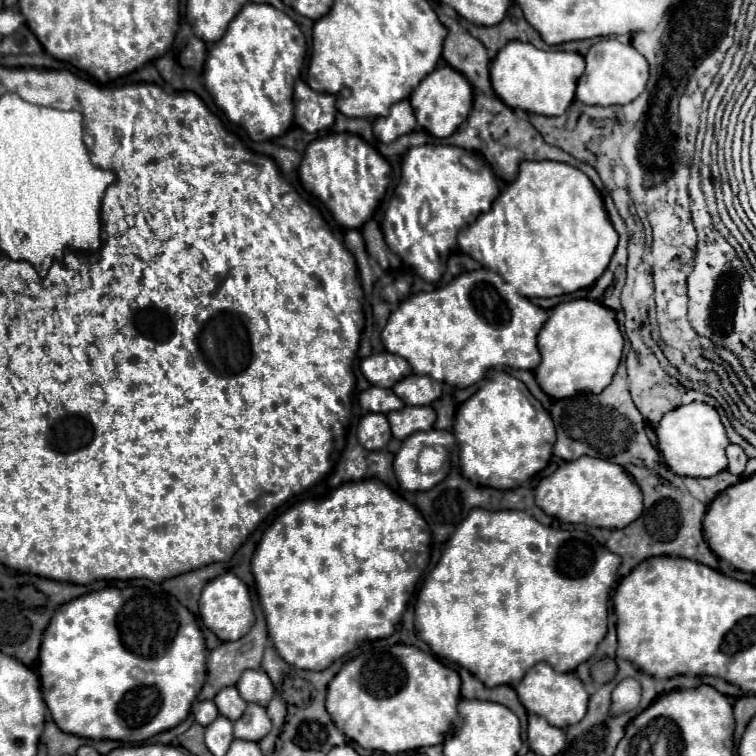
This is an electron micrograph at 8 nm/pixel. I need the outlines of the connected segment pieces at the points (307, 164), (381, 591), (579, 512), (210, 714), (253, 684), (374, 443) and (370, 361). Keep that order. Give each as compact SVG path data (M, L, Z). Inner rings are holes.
M327 133L311 141L299 165L303 187L325 203L335 221L345 229L359 229L377 209L389 185L389 163L375 147L365 143L359 135Z
M379 479L343 483L321 499L296 503L265 533L251 561L269 637L279 655L299 667L321 671L361 641L393 635L429 561L431 529L423 515Z
M579 457L559 465L553 475L539 481L535 501L547 515L565 523L585 523L605 529L623 529L643 511L643 497L631 475L617 463L597 457Z
M195 701L193 703L193 715L195 715L195 721L203 727L207 727L211 721L217 719L219 711L215 707L213 701Z
M247 669L239 683L237 683L239 693L243 695L245 701L249 703L259 703L259 705L267 705L273 697L273 683L271 679L267 679L267 675L263 675L261 669Z
M367 413L359 421L357 435L359 435L359 443L363 447L367 447L369 451L383 449L391 439L391 429L389 429L387 417L379 415L379 413Z
M389 351L365 357L361 361L361 371L367 377L367 381L377 387L393 387L399 379L411 375L409 363L399 355L391 355Z

